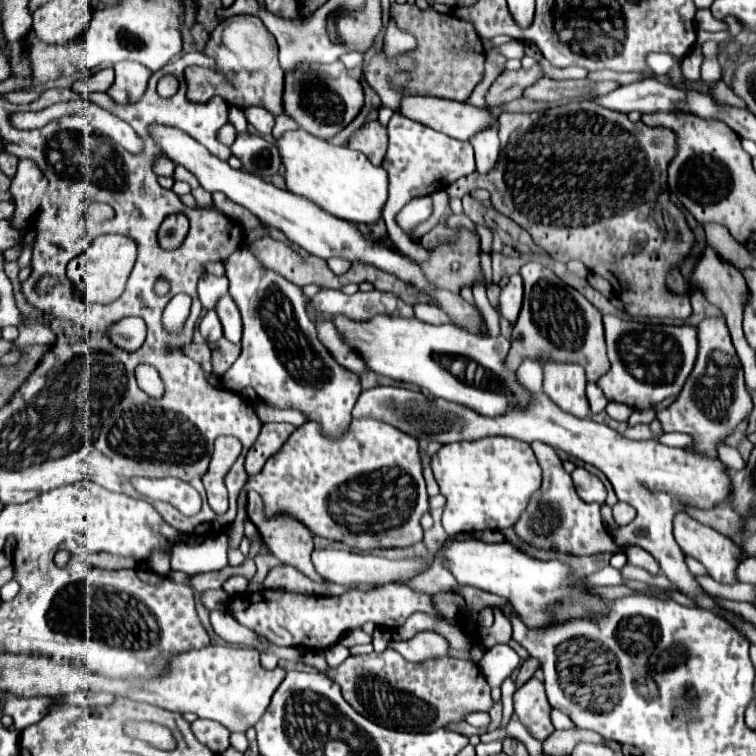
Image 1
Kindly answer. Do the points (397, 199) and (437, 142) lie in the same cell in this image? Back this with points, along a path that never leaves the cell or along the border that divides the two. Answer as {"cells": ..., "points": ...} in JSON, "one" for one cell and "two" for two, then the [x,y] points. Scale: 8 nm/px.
{"cells":"one","points":[[413,168]]}

